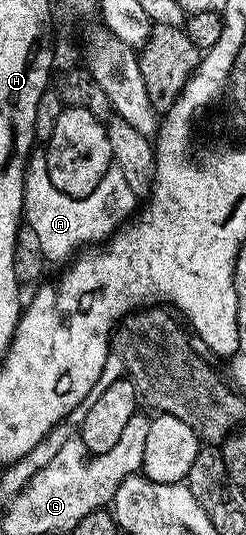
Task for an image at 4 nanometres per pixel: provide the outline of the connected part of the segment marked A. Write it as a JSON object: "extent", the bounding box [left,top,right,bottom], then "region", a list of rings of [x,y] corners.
{"extent":[23,146,138,260],"region":[[[40,146],[33,147],[26,161],[23,190],[24,222],[32,228],[36,240],[39,241],[43,259],[64,260],[78,246],[100,242],[110,234],[115,235],[126,224],[124,222],[128,216],[135,213],[138,197],[129,187],[122,168],[115,162],[111,163],[105,176],[88,197],[76,199],[55,188],[47,174],[46,164],[45,149]]]}

